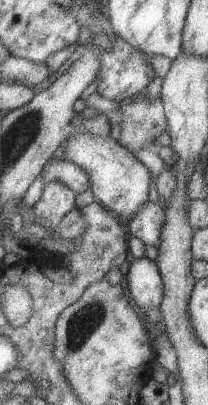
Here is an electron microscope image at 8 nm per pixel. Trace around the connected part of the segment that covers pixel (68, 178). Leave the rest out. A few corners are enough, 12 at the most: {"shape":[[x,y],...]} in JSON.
{"shape":[[56,155],[44,164],[42,181],[58,182],[75,194],[88,189],[82,167]]}

